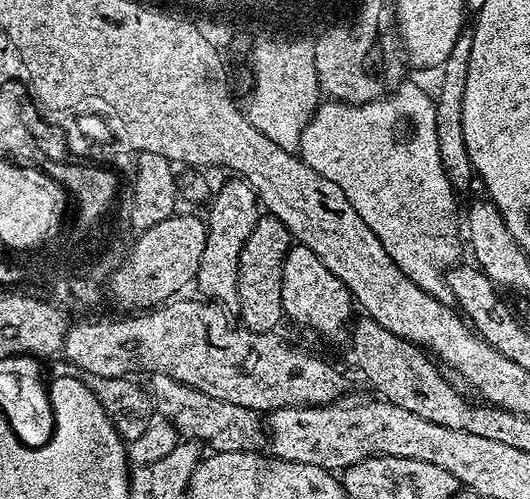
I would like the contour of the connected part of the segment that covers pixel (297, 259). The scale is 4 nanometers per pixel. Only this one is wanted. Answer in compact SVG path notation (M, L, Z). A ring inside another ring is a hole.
M297 243L291 244L284 259L281 295L282 311L289 320L291 317L296 324L319 333L326 341L342 341L345 337L347 340L347 325L355 316L353 313L356 313L356 302L346 284L336 279L336 275L332 275L332 271L328 271L324 263L320 263L316 251Z

